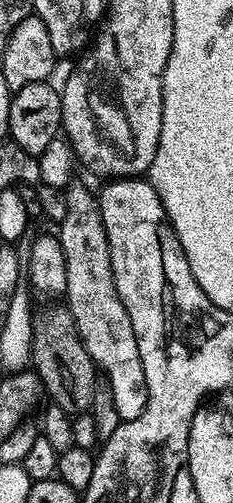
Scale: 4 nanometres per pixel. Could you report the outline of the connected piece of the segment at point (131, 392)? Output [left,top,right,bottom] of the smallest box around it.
[58,183,148,421]

